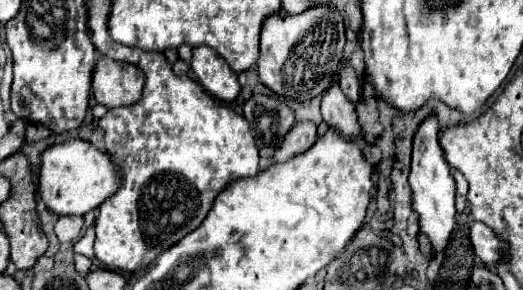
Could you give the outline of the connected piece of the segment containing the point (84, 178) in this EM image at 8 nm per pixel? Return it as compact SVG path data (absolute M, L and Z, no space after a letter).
M70 138L62 144L50 146L42 154L38 192L42 202L58 216L84 216L98 208L108 196L116 194L120 182L120 168L114 166L112 156L108 156L106 150L98 150L88 140Z

